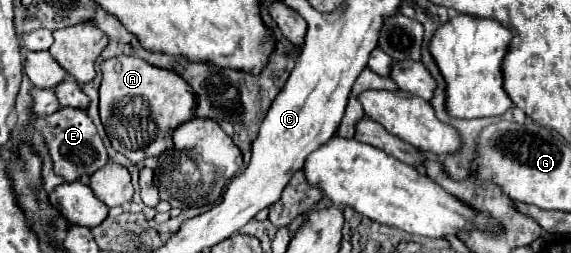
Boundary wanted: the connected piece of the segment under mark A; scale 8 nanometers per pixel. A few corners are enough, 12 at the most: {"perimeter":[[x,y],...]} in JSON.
{"perimeter":[[140,57],[100,63],[100,119],[132,163],[172,147],[192,87]]}

